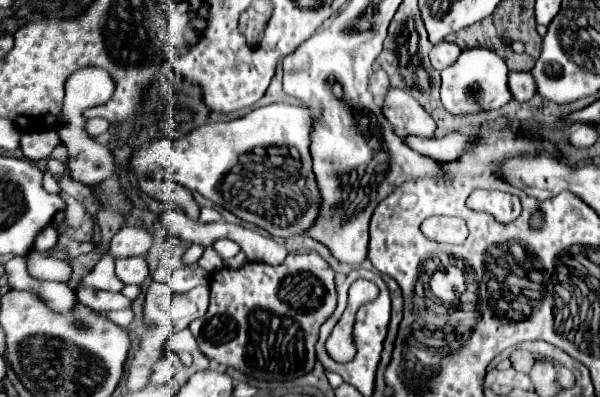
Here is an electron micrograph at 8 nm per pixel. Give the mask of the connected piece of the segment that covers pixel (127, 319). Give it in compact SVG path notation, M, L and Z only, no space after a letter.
M120 310L120 312L102 312L104 316L108 316L114 324L122 326L122 328L128 328L134 320L134 312L132 310Z

